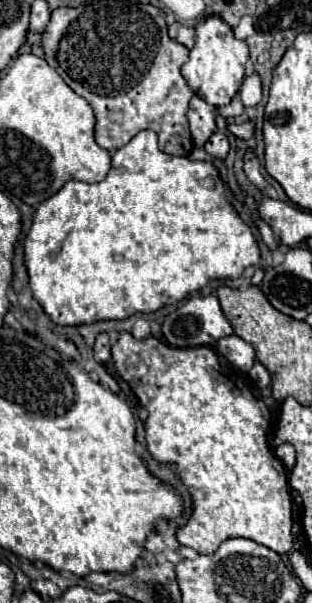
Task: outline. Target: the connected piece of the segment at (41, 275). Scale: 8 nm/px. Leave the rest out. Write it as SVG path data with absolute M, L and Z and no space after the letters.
M140 131L138 135L134 135L130 139L128 145L120 147L112 155L112 169L104 181L84 183L84 181L70 179L68 183L64 183L64 187L56 195L48 197L46 201L42 201L38 205L34 219L32 219L32 227L24 237L24 265L28 269L30 289L32 289L34 299L44 307L46 315L54 323L58 323L58 325L86 325L86 323L96 323L96 321L104 321L104 319L128 319L134 313L154 313L160 307L178 303L186 295L202 289L210 279L236 279L236 277L240 277L240 273L246 267L258 265L260 249L258 249L258 243L256 243L250 227L232 209L232 205L228 203L228 199L224 195L224 187L218 182L221 182L221 179L212 163L190 161L188 157L166 155L158 149L158 139L156 139L154 131Z

